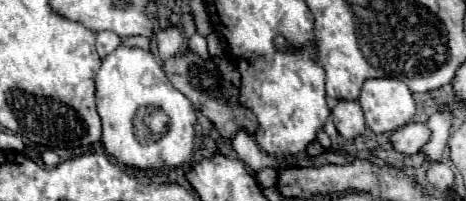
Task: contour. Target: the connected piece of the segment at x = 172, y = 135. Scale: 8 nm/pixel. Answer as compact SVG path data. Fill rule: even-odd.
M119 46L109 54L97 76L95 76L95 96L97 96L97 112L103 122L101 142L105 150L115 156L119 162L133 168L173 168L191 160L197 144L195 122L197 116L189 98L185 98L173 84L167 80L161 64L153 56L153 52L145 52L141 48ZM153 106L161 108L169 116L169 128L165 134L155 138L151 132L151 124L143 122L139 110Z

